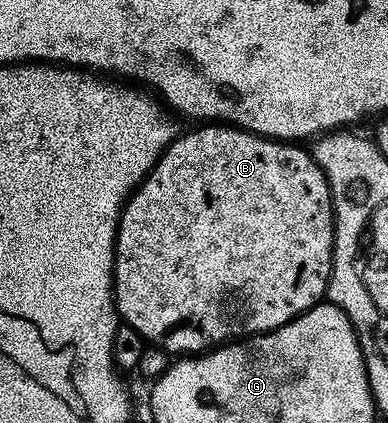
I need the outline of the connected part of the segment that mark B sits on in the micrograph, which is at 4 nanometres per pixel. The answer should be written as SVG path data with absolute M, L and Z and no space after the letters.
M199 124L188 134L180 133L167 145L158 164L148 172L143 183L132 190L119 214L119 227L115 233L115 312L126 325L141 335L144 343L160 346L172 356L194 356L232 340L265 334L298 314L324 301L327 281L331 275L335 213L331 211L331 193L325 172L311 158L302 145L291 140L262 138L248 130L226 124Z

